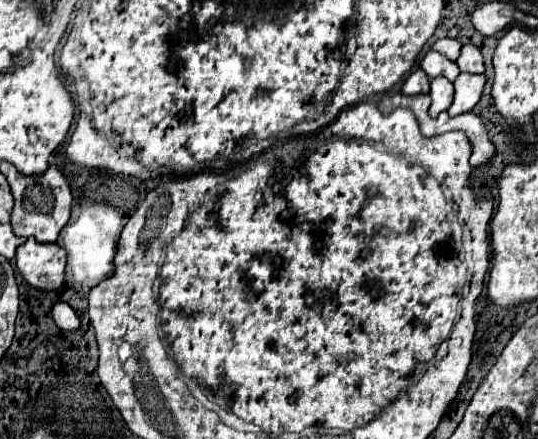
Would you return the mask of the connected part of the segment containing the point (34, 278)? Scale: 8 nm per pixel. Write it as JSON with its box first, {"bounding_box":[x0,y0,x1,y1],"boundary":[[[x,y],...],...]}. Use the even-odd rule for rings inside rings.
{"bounding_box":[16,238,66,288],"boundary":[[[28,238],[16,252],[18,272],[34,288],[60,288],[64,282],[64,266],[66,252],[58,244],[40,244]]]}

